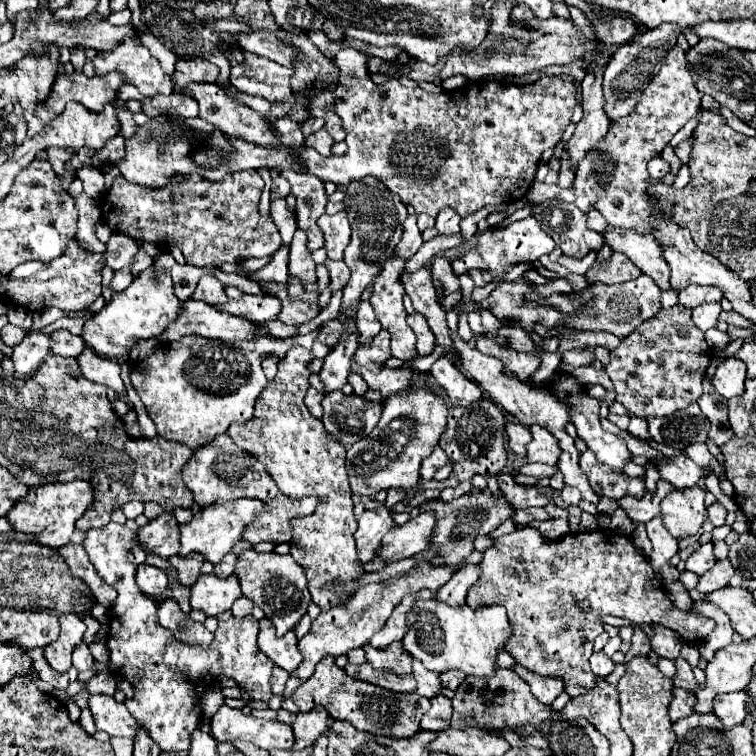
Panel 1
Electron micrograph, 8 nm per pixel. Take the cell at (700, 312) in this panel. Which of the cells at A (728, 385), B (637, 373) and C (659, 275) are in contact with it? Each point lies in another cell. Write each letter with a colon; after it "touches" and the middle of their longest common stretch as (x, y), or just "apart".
A: apart
B: touches (695, 323)
C: apart

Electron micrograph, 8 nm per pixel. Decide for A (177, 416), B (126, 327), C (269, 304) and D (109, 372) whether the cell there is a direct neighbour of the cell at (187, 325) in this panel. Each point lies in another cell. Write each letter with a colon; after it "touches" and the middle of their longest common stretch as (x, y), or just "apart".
A: touches (206, 337)
B: touches (173, 321)
C: touches (233, 315)
D: apart

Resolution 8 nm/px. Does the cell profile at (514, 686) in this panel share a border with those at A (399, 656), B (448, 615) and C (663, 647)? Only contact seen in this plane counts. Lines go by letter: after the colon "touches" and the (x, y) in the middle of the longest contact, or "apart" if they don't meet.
A: apart
B: touches (481, 675)
C: apart

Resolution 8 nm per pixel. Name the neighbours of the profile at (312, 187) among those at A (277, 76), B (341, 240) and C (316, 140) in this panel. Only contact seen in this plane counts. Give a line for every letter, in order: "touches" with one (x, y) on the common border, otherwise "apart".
A: apart
B: touches (321, 230)
C: apart

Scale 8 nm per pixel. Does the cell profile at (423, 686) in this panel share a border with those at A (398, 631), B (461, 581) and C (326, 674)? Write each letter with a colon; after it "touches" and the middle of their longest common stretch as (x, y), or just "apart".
A: apart
B: apart
C: touches (415, 688)

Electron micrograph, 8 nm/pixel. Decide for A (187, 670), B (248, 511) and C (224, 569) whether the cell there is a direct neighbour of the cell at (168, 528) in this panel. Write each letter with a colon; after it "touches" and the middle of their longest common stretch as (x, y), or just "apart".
A: touches (138, 543)
B: touches (178, 538)
C: apart

